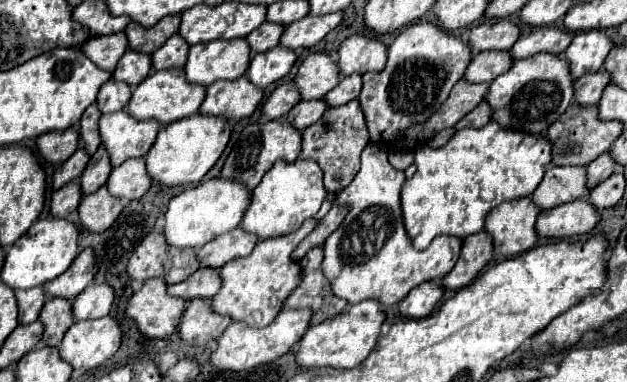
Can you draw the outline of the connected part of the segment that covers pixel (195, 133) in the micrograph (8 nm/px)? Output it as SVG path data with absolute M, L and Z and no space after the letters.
M192 115L162 127L146 155L146 171L150 179L166 187L198 183L222 155L230 139L230 131L232 131L230 121L208 115Z

